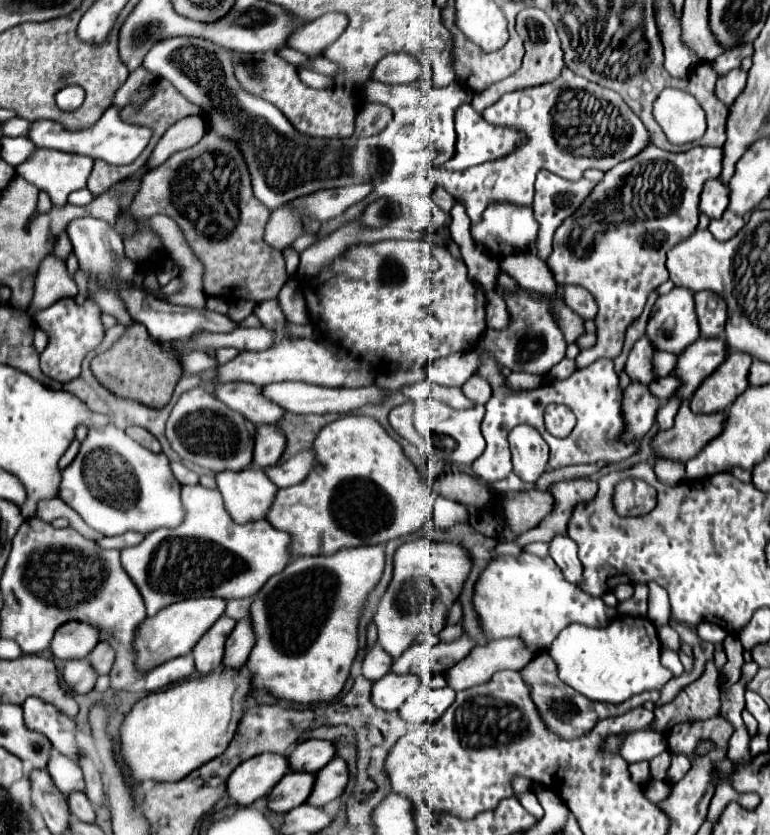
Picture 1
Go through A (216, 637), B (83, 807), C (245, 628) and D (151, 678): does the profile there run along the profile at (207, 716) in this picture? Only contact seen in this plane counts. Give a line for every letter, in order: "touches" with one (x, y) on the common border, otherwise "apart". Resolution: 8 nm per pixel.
A: touches (209, 673)
B: apart
C: touches (234, 668)
D: touches (171, 684)

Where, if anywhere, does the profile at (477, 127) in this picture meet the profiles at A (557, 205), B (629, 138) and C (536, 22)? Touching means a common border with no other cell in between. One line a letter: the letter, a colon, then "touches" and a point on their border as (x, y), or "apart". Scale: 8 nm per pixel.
A: apart
B: touches (496, 159)
C: touches (474, 108)

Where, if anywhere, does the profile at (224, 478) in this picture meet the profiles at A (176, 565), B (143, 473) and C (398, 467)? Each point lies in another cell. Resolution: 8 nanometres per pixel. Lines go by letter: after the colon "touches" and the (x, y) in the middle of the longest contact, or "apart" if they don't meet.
A: touches (230, 514)
B: apart
C: touches (270, 504)

